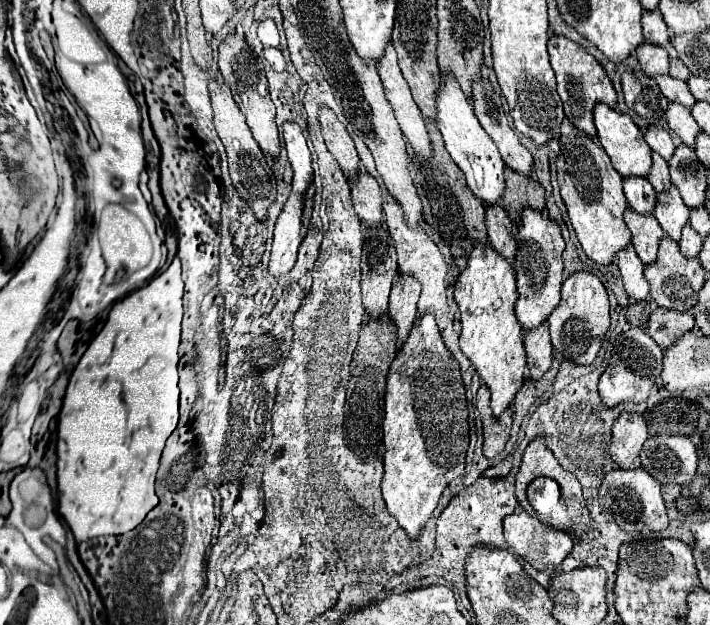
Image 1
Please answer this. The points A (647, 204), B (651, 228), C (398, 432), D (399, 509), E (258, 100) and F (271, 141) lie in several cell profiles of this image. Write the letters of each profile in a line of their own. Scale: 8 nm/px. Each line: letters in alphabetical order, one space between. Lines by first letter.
A
B
C D
E F

